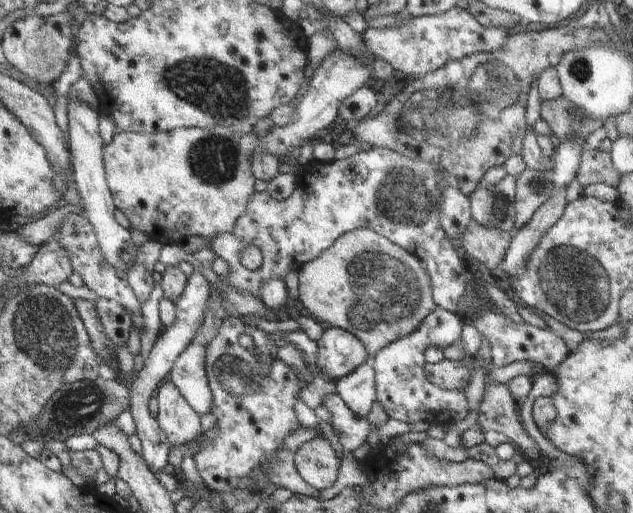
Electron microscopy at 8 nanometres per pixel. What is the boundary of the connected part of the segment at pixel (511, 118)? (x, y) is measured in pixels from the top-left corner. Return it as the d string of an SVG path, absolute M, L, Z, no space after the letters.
M572 19L566 26L526 32L507 36L504 45L490 53L477 53L458 61L448 60L435 72L405 81L402 89L373 114L350 126L345 139L360 147L381 147L406 159L417 159L435 163L458 181L459 192L468 196L483 175L496 166L501 166L513 155L520 155L522 138L526 133L525 105L532 81L547 67L556 67L564 52L591 45L594 41L605 41L604 30L580 29Z

